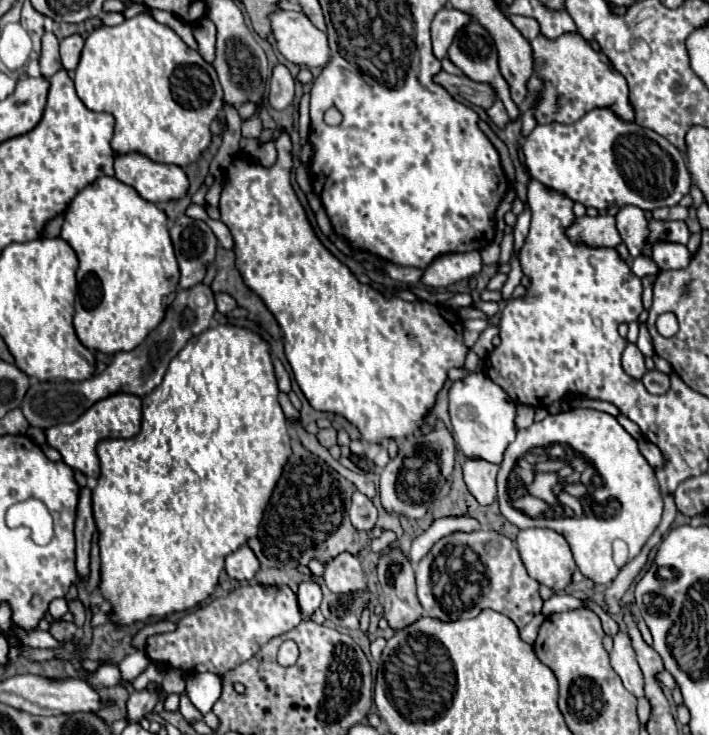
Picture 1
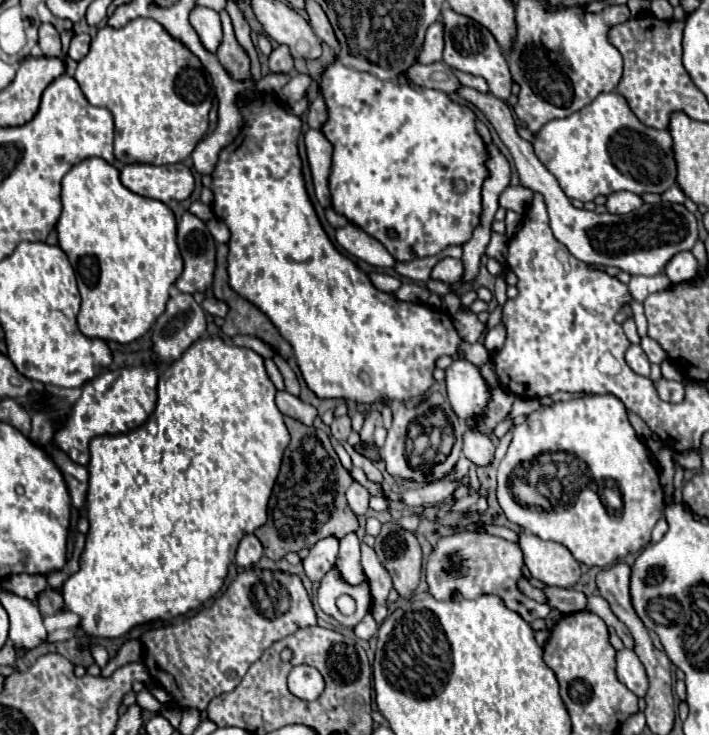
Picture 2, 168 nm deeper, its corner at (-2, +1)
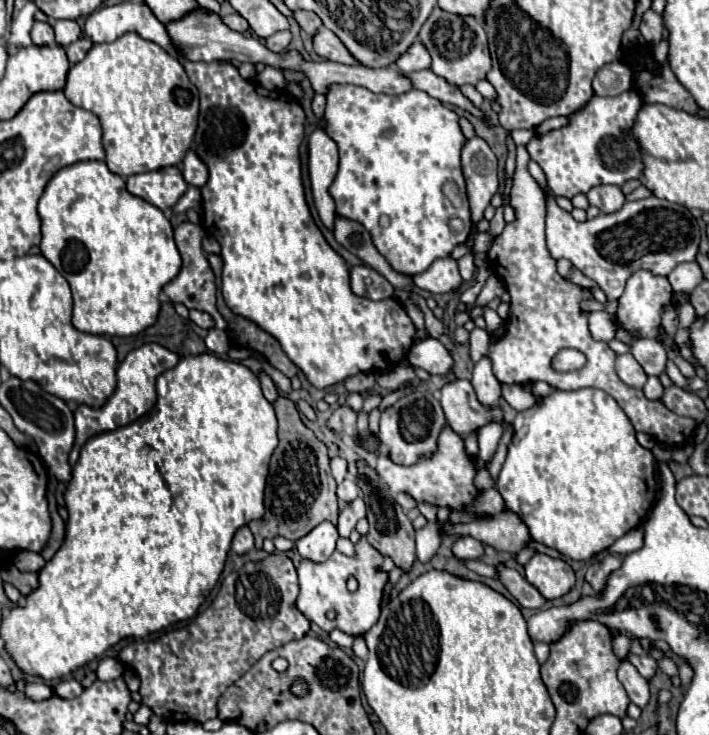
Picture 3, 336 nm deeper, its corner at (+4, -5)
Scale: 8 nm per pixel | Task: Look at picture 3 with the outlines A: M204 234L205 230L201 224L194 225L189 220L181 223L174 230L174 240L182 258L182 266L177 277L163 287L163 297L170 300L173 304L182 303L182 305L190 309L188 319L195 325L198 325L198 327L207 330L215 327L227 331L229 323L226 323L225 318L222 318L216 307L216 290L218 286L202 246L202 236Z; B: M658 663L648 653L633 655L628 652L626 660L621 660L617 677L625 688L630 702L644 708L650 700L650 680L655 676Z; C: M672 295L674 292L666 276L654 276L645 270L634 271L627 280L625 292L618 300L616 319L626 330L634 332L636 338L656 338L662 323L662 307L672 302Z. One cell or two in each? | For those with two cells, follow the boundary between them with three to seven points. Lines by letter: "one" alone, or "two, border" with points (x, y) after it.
A: two, border (190, 309), (204, 310), (213, 319), (214, 326)
B: two, border (626, 660), (642, 676), (649, 680)
C: one

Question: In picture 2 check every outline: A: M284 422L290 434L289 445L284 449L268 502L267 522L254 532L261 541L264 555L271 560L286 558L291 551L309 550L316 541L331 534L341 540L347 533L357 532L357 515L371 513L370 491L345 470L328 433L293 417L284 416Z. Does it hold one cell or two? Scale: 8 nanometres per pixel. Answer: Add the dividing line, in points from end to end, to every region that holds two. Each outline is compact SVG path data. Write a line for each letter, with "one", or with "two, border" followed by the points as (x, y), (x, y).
A: two, border (354, 480), (347, 487), (345, 497), (348, 506), (356, 515)

